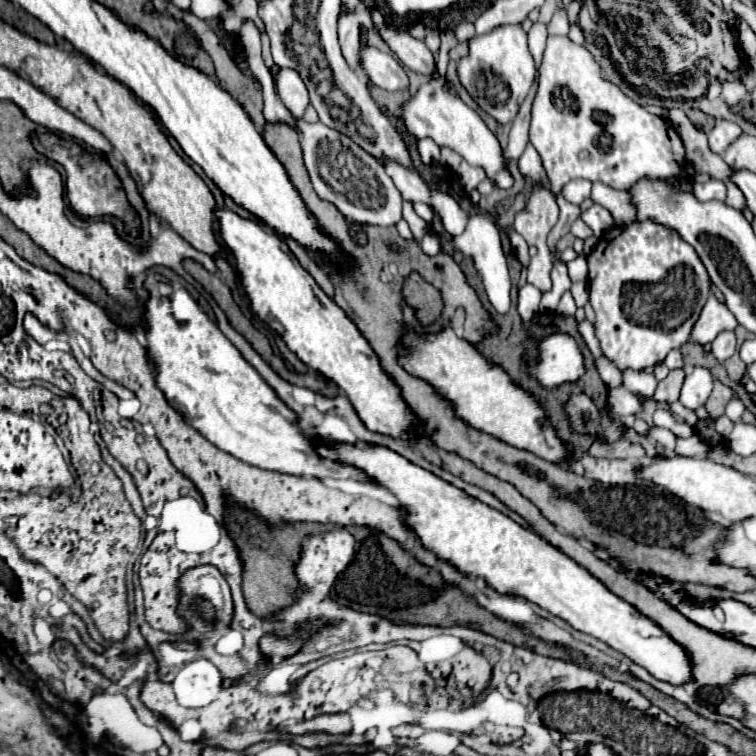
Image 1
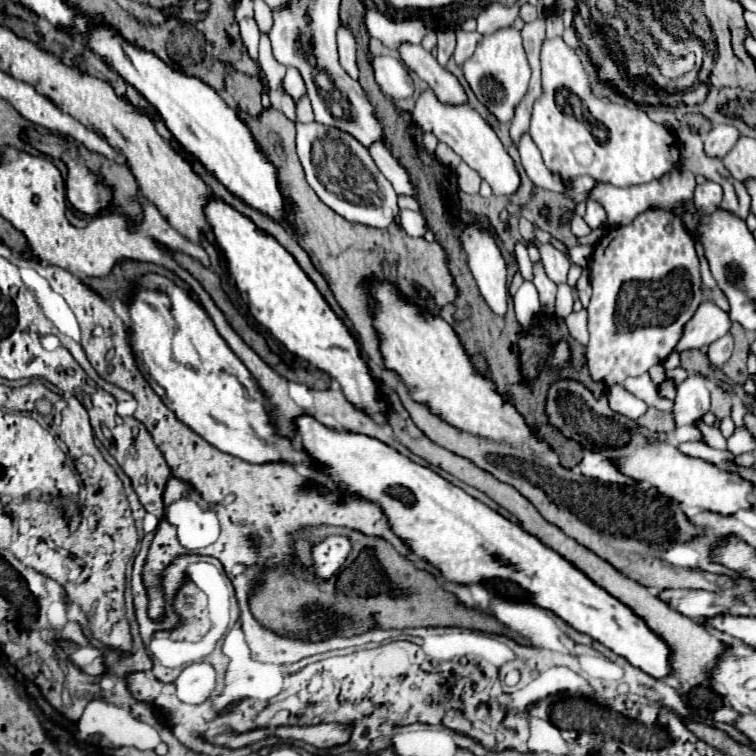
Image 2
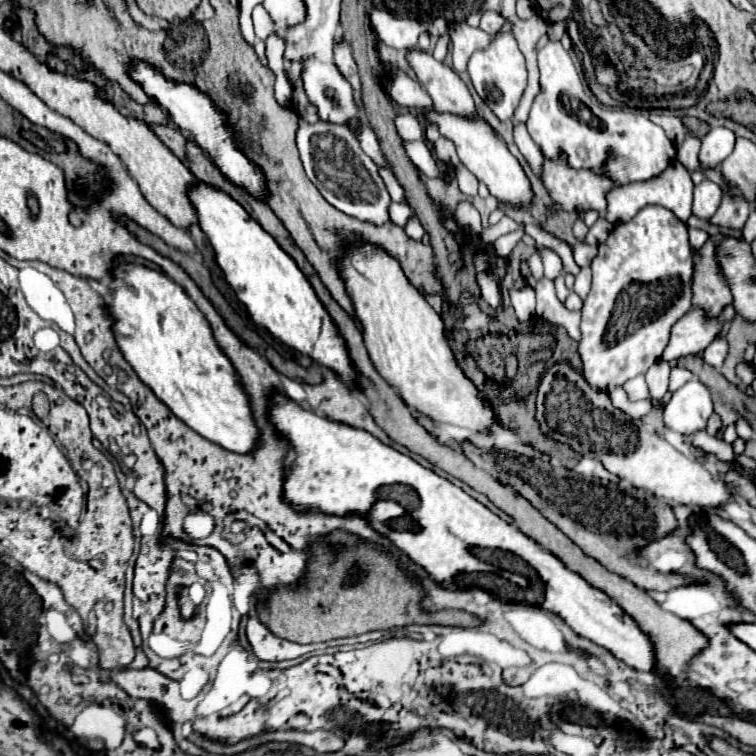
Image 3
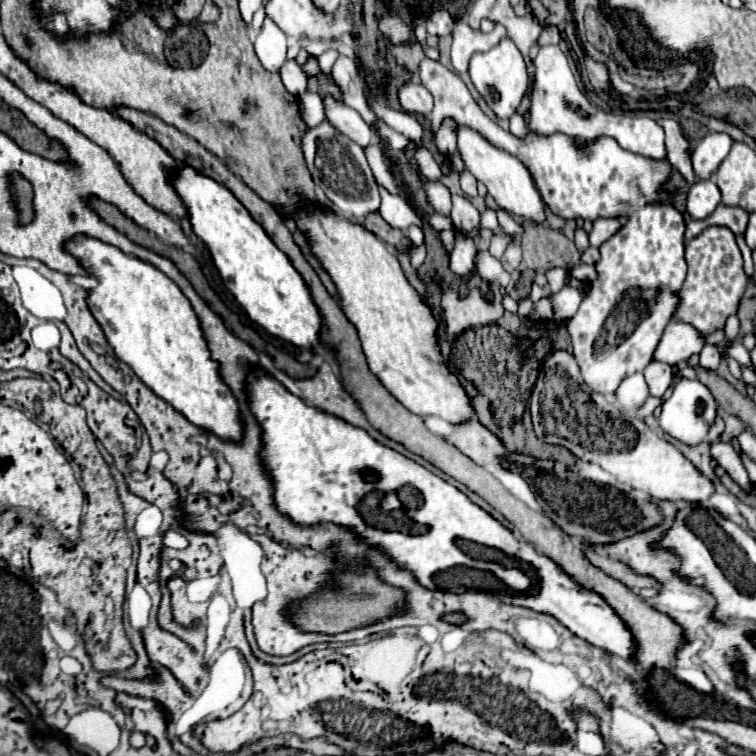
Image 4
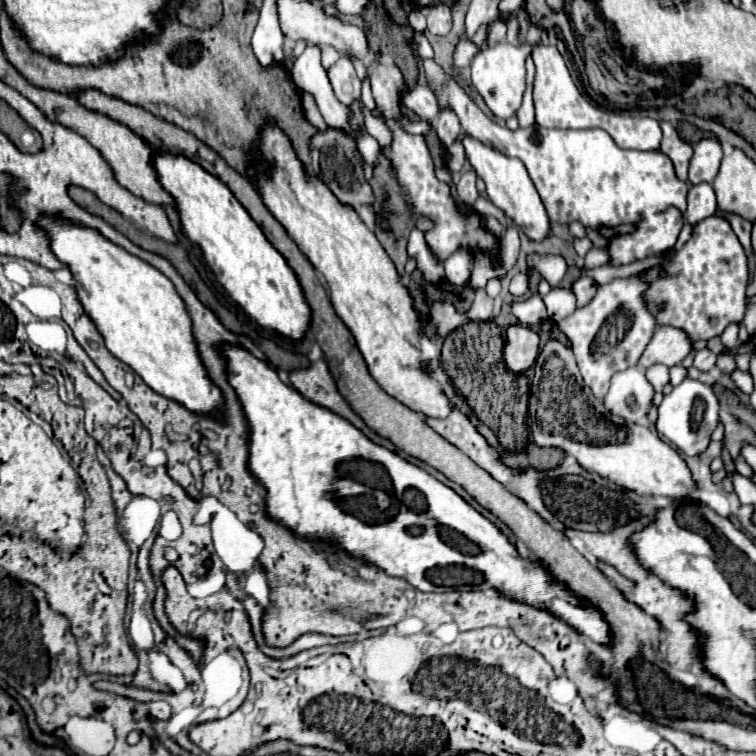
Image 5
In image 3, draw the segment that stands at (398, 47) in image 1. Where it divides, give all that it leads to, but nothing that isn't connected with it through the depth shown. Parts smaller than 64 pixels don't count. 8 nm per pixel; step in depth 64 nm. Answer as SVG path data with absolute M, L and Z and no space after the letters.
M410 52L408 56L420 84L434 100L436 112L450 112L464 118L478 118L474 100L460 76L446 64L432 58L430 52Z

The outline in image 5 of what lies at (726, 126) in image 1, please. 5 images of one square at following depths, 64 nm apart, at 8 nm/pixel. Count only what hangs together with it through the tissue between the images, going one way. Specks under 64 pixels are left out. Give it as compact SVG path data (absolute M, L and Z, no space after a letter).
M704 138L698 144L694 144L694 156L688 168L690 184L712 182L718 174L720 160L722 160L722 146L718 140Z

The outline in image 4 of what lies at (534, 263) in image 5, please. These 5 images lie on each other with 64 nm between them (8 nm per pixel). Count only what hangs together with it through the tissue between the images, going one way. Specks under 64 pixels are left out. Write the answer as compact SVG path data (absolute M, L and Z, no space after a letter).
M554 266L550 270L546 270L546 278L548 278L548 284L550 284L550 290L552 292L558 292L564 288L564 278L566 278L566 270L560 268L560 266Z

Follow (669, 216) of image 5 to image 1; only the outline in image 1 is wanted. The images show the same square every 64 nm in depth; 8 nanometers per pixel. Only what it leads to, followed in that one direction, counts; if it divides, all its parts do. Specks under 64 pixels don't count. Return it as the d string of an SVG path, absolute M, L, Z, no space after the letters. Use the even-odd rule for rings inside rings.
M652 220L632 222L628 226L616 226L606 232L596 248L588 254L588 290L590 304L594 308L594 334L600 342L600 352L608 362L612 362L620 372L630 370L646 370L660 362L664 362L666 354L674 348L680 348L688 342L688 332L692 332L692 324L696 316L700 316L700 308L710 296L710 276L698 258L696 250L680 238L680 234L668 226L656 224ZM680 270L680 272L676 272ZM686 272L686 274L682 274ZM662 282L662 290L624 290L626 284L658 284ZM684 282L684 290L682 288ZM672 286L672 294L666 294L666 288Z

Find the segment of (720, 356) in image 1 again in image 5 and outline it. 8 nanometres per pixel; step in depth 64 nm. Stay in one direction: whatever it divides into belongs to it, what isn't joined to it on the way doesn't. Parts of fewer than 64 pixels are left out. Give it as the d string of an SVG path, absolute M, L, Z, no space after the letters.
M702 348L702 350L698 350L696 354L694 354L694 368L698 368L698 370L712 370L714 368L714 364L716 364L716 354L714 352L710 352L708 348Z

